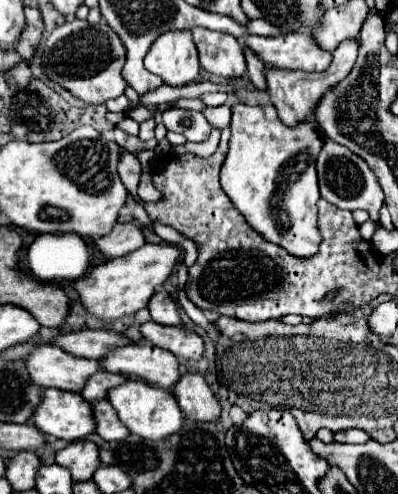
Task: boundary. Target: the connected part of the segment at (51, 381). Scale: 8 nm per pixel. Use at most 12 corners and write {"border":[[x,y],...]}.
{"border":[[54,345],[26,355],[26,371],[40,389],[80,393],[98,361]]}

